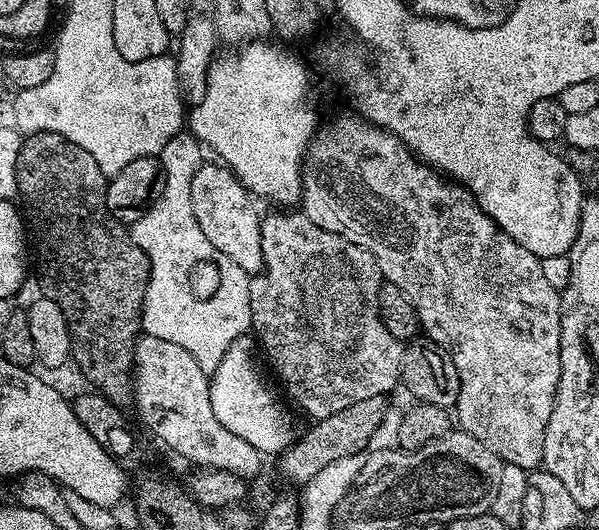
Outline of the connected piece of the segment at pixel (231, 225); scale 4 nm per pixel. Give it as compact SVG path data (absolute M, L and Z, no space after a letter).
M203 163L191 179L193 214L197 218L197 226L201 226L205 238L209 238L209 242L213 242L213 246L217 246L221 254L237 262L241 270L249 274L258 274L264 269L259 229L261 212L255 209L256 201L251 193L231 175L231 169L222 163L214 163Z

